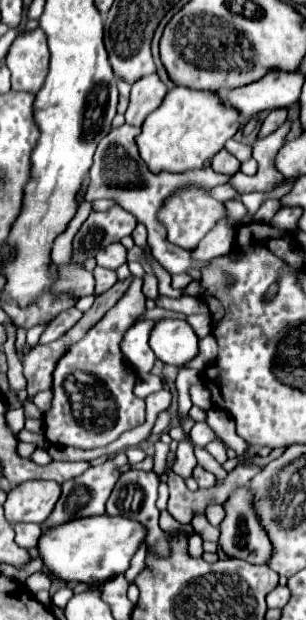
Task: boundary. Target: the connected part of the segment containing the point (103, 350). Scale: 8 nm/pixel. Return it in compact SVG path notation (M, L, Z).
M136 278L126 296L94 324L82 340L68 346L58 360L52 382L52 406L44 412L46 440L52 444L74 446L82 450L102 448L114 442L122 432L144 422L144 400L134 394L136 372L124 362L120 342L128 328L146 312L142 280Z

